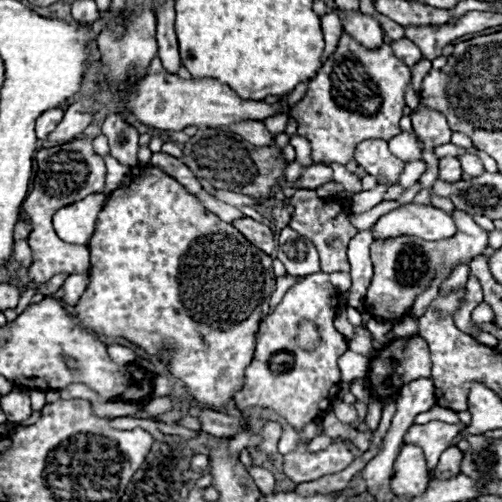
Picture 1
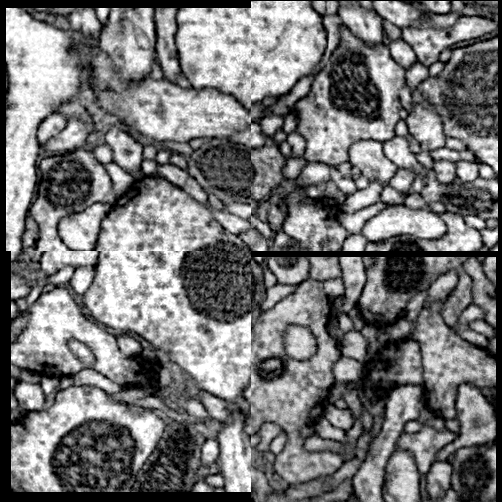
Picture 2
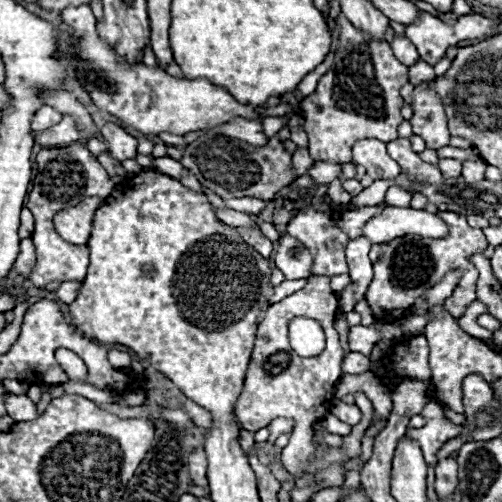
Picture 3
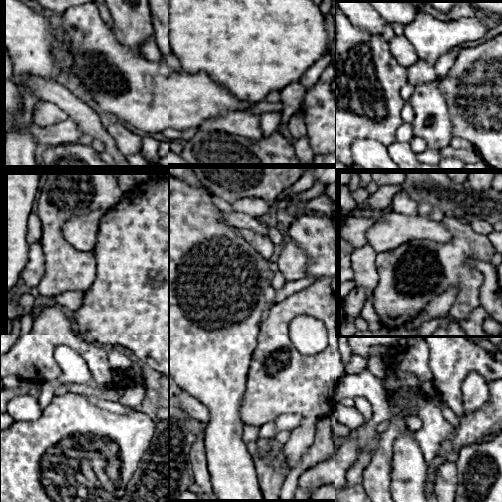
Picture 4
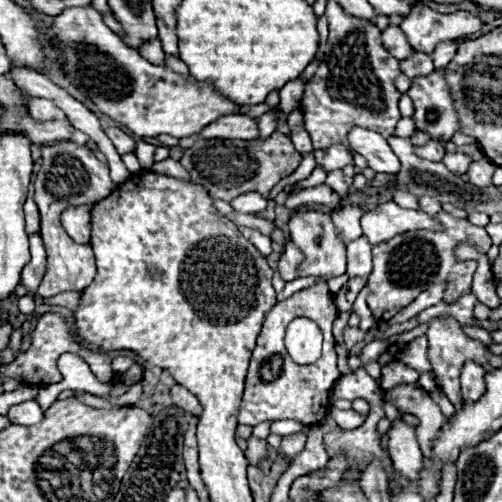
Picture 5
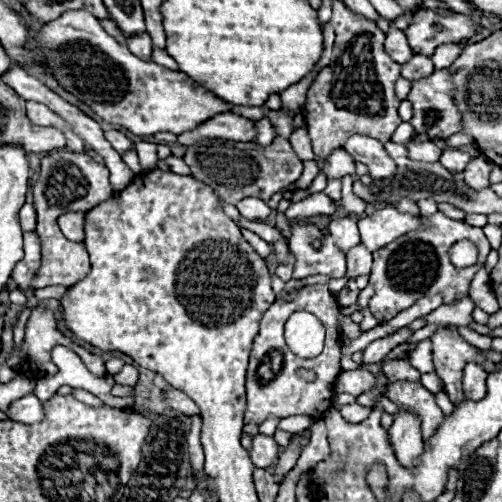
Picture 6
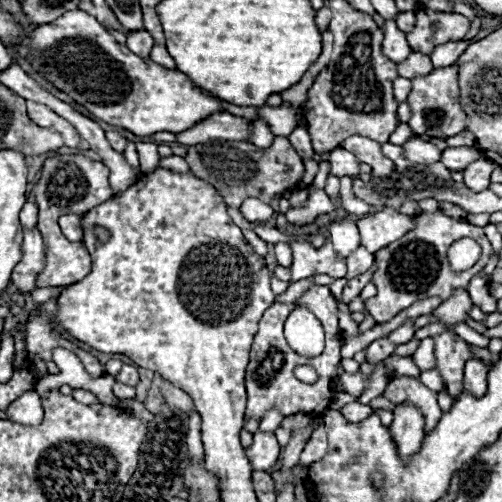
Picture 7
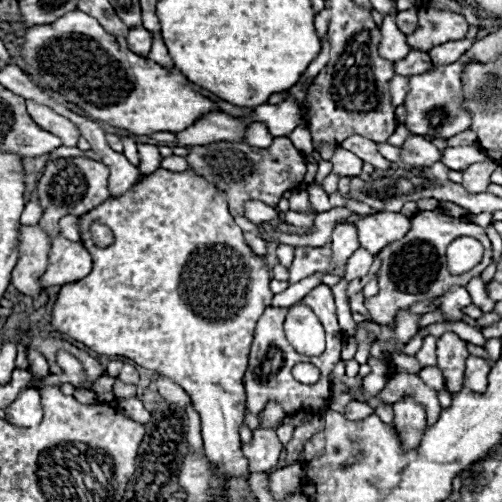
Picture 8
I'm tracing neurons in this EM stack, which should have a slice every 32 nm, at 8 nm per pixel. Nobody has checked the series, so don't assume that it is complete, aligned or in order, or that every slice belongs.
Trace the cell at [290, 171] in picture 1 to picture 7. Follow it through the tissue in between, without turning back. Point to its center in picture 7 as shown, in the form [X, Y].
[300, 139]

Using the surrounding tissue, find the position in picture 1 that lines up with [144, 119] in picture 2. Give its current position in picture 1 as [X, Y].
[142, 108]

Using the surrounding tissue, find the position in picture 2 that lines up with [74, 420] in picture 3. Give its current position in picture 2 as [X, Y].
[85, 409]

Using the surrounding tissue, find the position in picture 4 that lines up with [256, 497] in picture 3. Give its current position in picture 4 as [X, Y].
[258, 494]

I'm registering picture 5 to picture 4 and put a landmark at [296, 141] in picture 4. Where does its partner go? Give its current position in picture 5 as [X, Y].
[295, 138]

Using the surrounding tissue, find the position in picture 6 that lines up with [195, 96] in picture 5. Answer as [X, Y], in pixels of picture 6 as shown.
[189, 93]

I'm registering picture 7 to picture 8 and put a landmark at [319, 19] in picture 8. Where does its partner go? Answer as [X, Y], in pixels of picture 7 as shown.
[319, 19]

